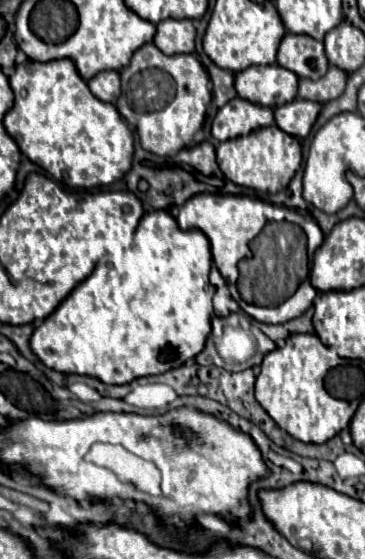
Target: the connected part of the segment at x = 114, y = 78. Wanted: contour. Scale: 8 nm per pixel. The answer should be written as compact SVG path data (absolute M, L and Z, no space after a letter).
M114 70L100 72L92 80L88 80L88 88L98 100L116 104L118 96L120 96L120 74Z

